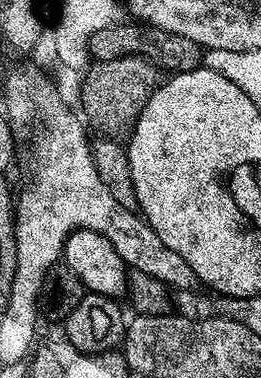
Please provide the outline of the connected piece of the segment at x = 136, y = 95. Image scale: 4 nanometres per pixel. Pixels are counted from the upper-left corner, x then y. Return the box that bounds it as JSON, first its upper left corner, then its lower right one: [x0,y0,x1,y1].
[81,56,160,138]

